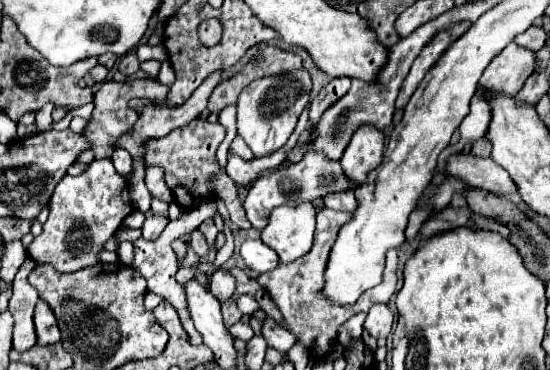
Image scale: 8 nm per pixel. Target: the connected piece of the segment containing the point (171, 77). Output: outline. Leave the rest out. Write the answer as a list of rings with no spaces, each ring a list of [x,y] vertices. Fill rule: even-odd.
[[[165,60],[165,62],[161,64],[161,72],[159,72],[157,80],[159,80],[161,84],[167,84],[167,86],[171,86],[171,84],[175,82],[175,74],[173,74],[173,68],[169,66],[169,60]]]

